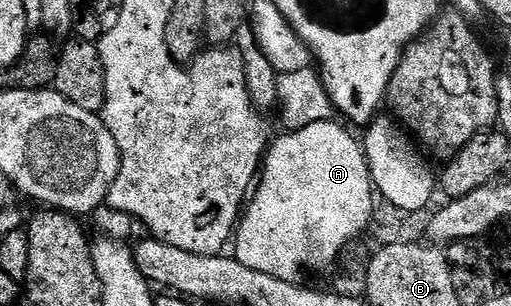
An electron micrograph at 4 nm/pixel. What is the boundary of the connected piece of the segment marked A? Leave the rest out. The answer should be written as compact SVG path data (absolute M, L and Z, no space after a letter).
M334 120L285 132L278 142L276 139L268 147L252 195L253 203L251 198L235 231L235 257L239 264L247 264L247 268L255 268L255 272L275 276L275 280L301 284L308 274L331 265L352 238L359 237L364 230L366 232L372 219L375 187L369 177L369 164L365 161L362 143L358 139L356 142L340 124L340 121Z

